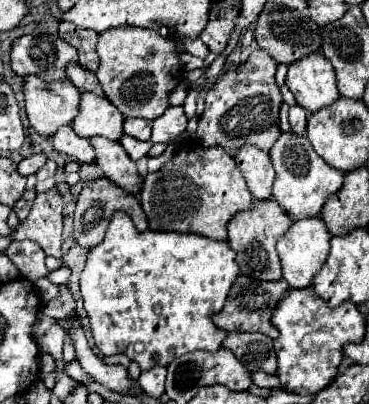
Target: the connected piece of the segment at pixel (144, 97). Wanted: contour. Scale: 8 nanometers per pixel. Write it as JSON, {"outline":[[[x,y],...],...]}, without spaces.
{"outline":[[[122,26],[98,36],[98,56],[98,82],[106,98],[122,112],[124,118],[154,120],[164,114],[168,108],[168,94],[182,80],[182,68],[178,66],[174,40],[168,40],[154,30]]]}

